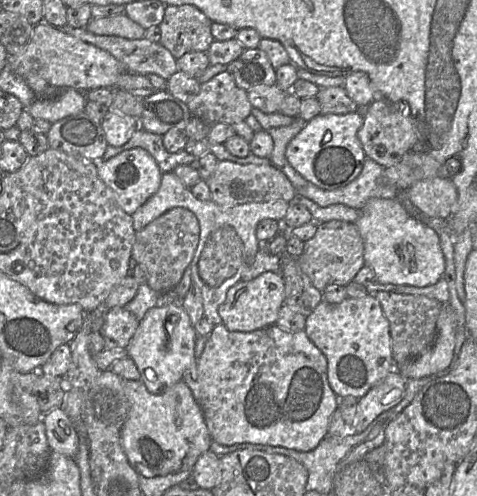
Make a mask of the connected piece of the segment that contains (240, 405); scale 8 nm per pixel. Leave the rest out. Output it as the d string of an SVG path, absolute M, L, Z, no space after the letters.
M222 323L214 326L200 358L195 367L190 367L183 377L187 386L200 406L207 429L212 441L231 446L241 443L262 444L293 449L300 452L308 452L315 449L328 434L330 418L338 408L340 398L330 388L327 377L327 359L325 355L308 338L305 330L288 332L282 330L277 324L252 332L229 331Z

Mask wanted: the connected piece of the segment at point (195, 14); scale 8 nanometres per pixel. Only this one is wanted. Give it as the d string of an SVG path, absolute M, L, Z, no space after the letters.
M166 5L160 23L160 44L168 49L175 59L189 52L207 52L214 41L212 21L196 6Z

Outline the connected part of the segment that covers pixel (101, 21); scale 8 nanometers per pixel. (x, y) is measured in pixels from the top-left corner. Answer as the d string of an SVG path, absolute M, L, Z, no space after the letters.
M125 13L92 18L85 28L96 35L119 36L126 39L141 39L146 34L146 29L131 20Z

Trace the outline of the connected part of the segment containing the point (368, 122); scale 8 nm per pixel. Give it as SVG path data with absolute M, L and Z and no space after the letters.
M377 96L368 105L363 116L364 121L357 135L366 158L374 160L385 168L391 167L399 163L402 157L416 145L417 128L407 103L391 102Z

